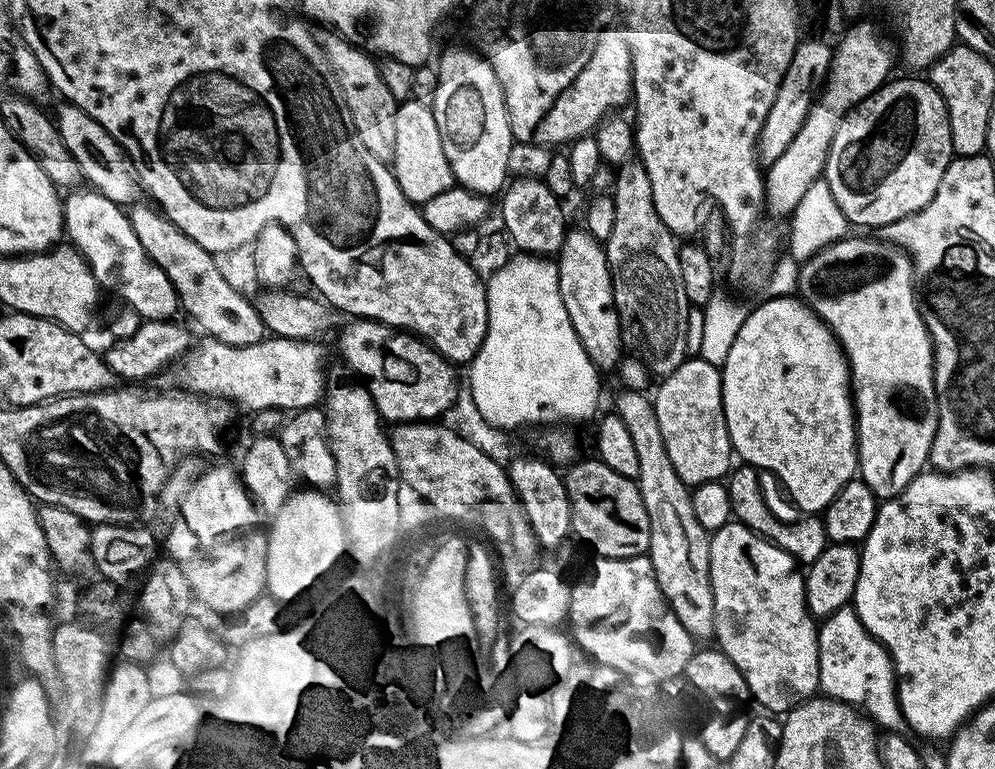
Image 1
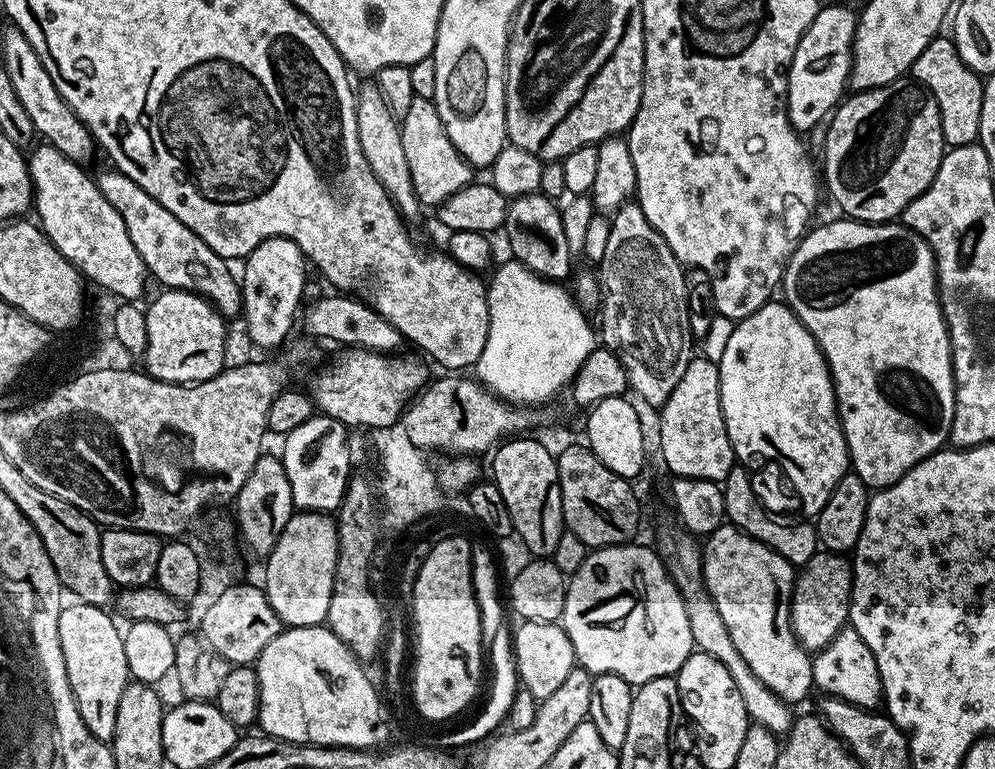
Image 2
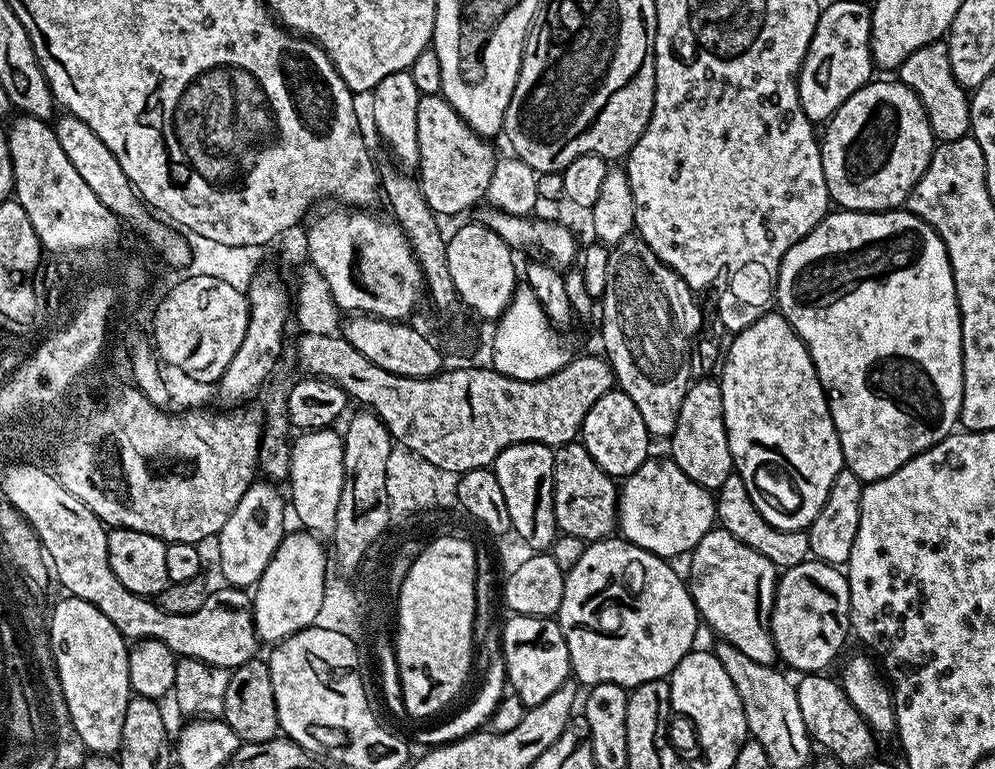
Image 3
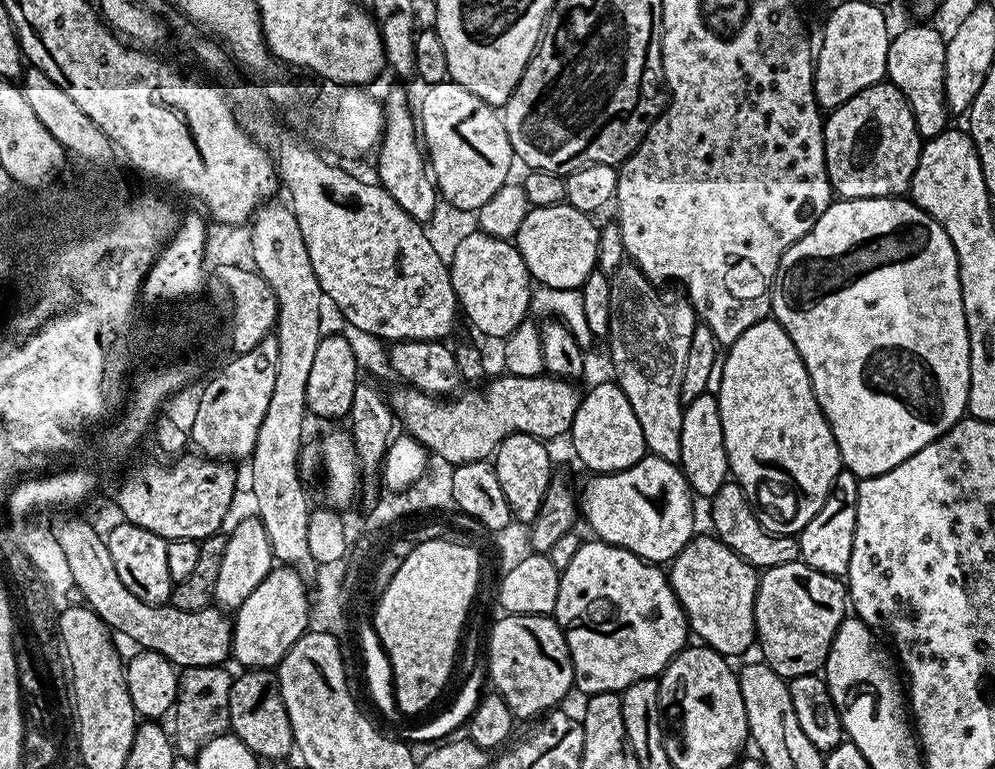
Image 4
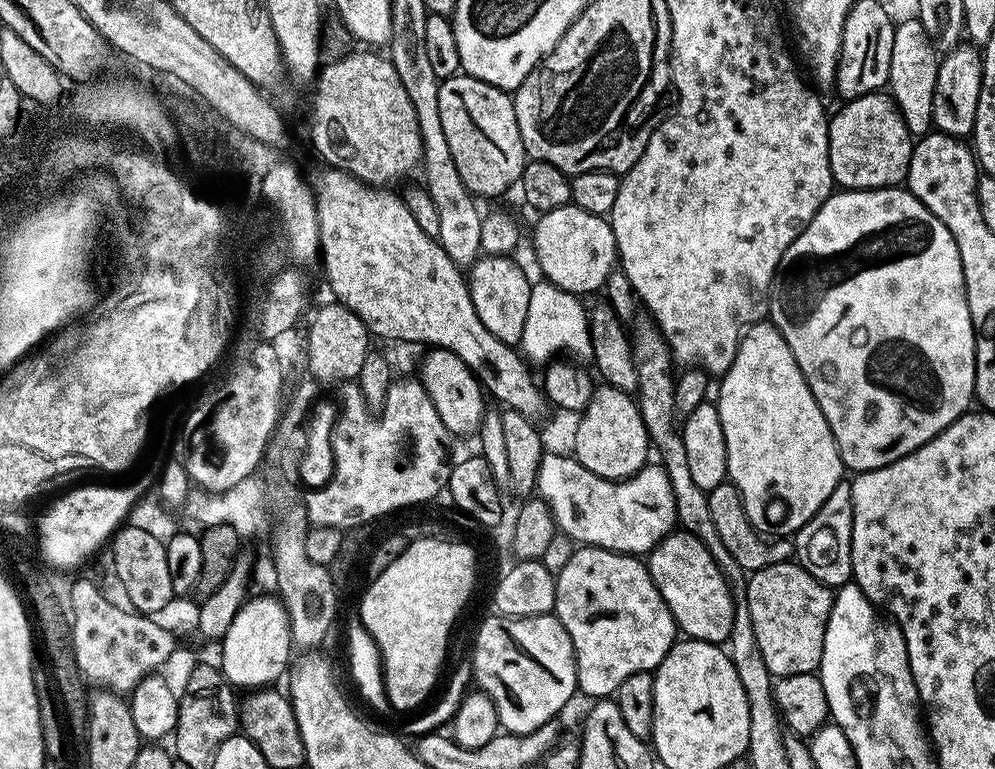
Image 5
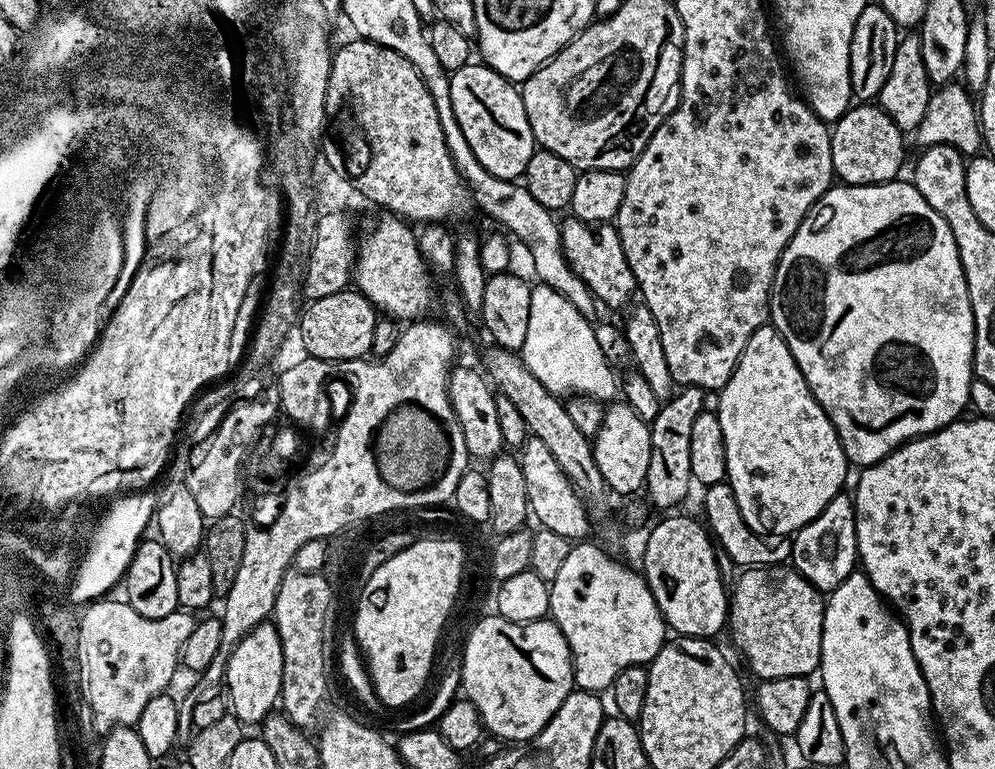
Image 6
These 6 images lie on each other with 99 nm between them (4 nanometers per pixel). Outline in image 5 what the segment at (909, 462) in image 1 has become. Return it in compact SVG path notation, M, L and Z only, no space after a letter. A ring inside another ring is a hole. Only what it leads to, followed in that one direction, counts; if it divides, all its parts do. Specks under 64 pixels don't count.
M907 187L840 190L829 196L827 202L816 211L814 218L802 230L802 234L798 234L798 238L794 238L794 242L786 250L786 254L782 254L782 262L778 266L776 276L772 280L771 289L766 297L766 308L770 313L771 323L775 324L776 329L782 334L782 338L786 338L786 346L790 346L790 350L794 354L794 358L798 362L798 366L802 370L802 374L806 378L806 382L810 386L810 390L814 394L814 398L818 402L818 406L822 410L830 430L834 434L834 442L838 446L840 460L844 463L844 467L849 473L873 472L882 466L901 460L906 454L910 454L914 449L920 448L926 442L933 440L943 428L950 427L959 416L969 411L971 404L968 403L973 403L976 391L976 331L972 325L970 306L966 298L966 290L964 289L962 258L958 254L958 246L954 246L954 238L950 238L950 230L946 230L946 226L942 226L942 222L938 218L934 218L934 214L930 214L930 210L926 210L926 206L922 206L922 202L918 202L918 198L914 198L914 194L908 191Z

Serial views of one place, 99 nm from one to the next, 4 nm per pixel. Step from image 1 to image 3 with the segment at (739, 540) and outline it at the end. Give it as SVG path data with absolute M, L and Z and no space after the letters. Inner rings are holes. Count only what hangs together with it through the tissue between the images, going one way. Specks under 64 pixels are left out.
M713 526L690 553L692 561L686 571L686 583L696 603L699 619L704 620L726 644L733 644L746 658L769 666L777 663L772 641L772 603L776 593L778 570L770 558L762 558L758 550L750 550L726 529Z

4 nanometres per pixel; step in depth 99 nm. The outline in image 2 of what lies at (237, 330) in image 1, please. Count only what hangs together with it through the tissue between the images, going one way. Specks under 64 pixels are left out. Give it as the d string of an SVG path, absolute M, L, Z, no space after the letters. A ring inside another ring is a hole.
M109 170L95 177L101 194L122 214L122 222L126 222L126 234L130 234L130 242L134 242L134 250L142 258L148 275L153 281L161 280L165 289L180 288L184 292L196 292L207 298L210 303L220 309L221 316L239 317L242 312L242 284L232 277L229 261L210 250L190 226L183 224L166 206L159 204L138 182L121 172Z

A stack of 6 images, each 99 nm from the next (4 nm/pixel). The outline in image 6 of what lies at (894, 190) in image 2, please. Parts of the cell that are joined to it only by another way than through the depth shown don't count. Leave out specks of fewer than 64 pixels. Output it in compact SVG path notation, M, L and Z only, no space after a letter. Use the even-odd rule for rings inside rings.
M872 102L849 107L842 119L831 125L832 170L844 184L887 184L901 175L905 133Z

